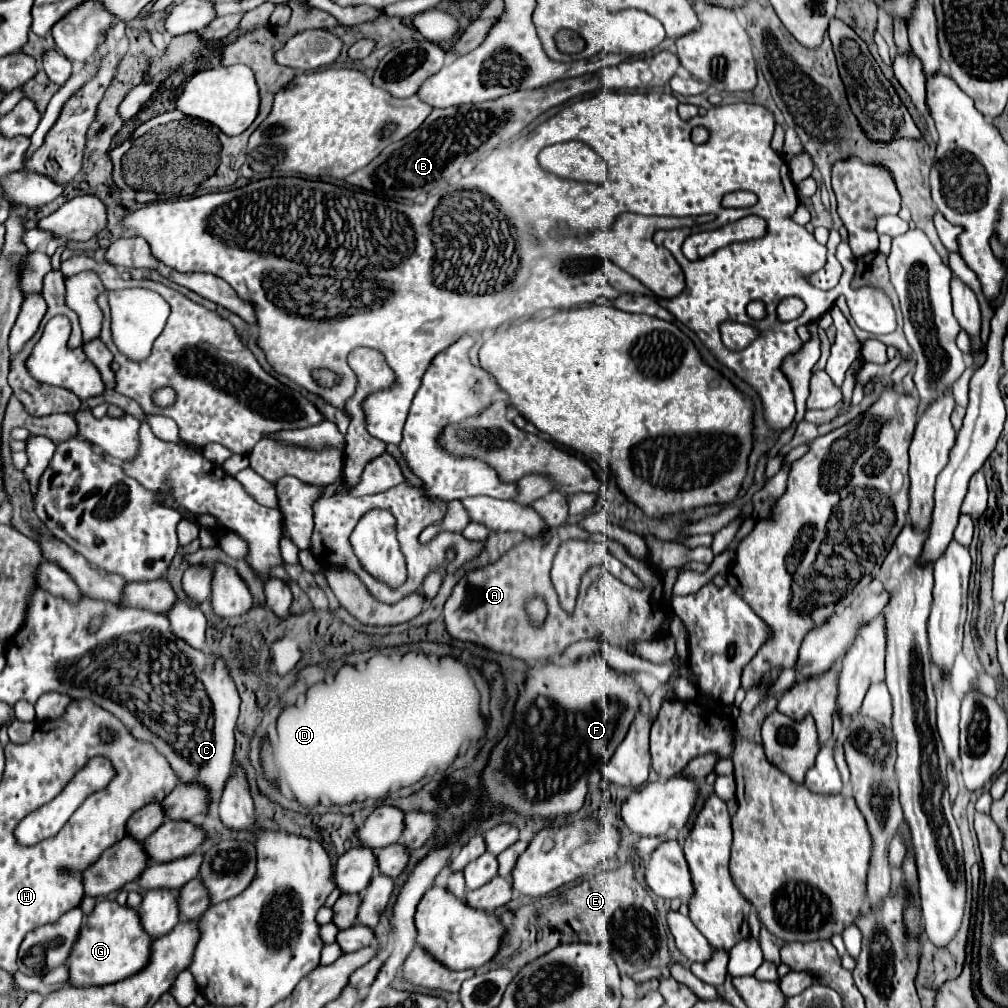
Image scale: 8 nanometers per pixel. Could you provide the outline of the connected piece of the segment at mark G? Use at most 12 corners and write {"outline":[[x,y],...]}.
{"outline":[[97,902],[71,958],[73,986],[139,974],[153,938],[137,910]]}

